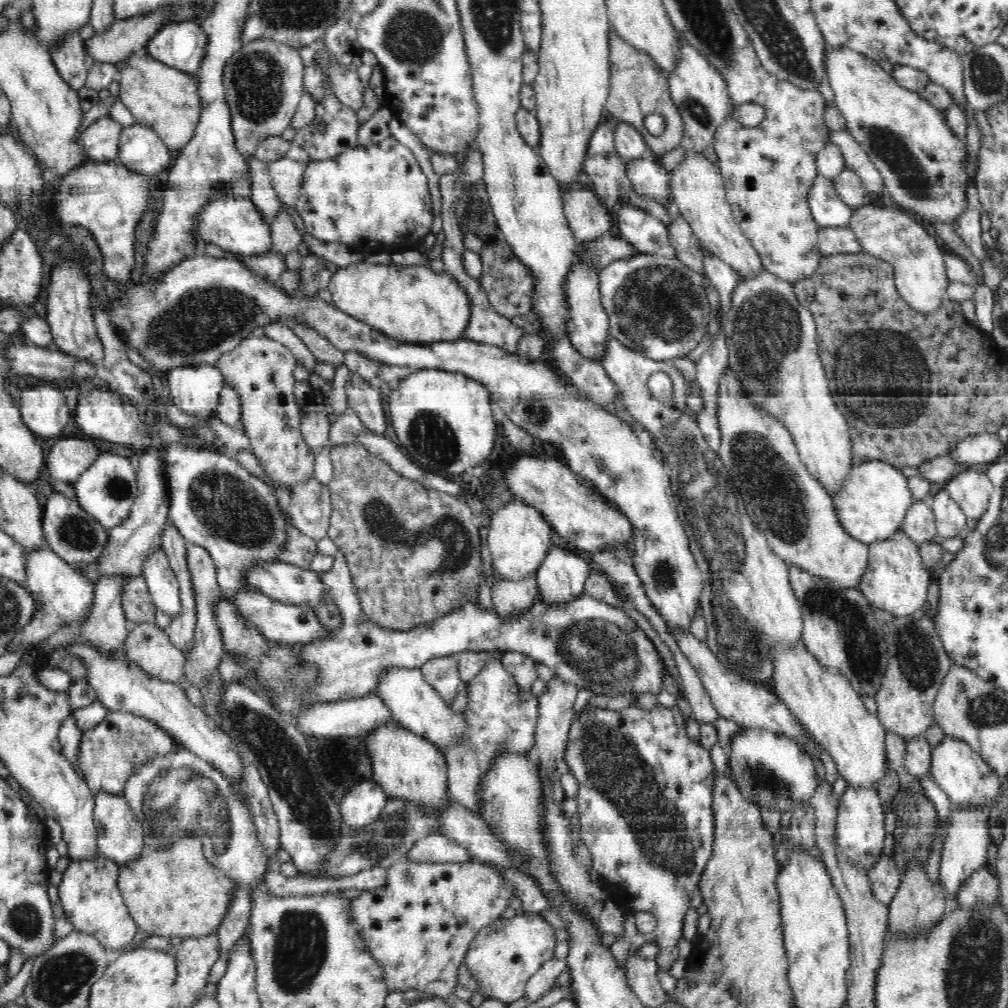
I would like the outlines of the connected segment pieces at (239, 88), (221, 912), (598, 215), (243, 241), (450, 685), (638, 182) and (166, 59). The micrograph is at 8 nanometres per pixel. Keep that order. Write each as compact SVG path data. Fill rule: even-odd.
M266 37L244 42L241 50L225 65L222 82L233 120L233 137L244 158L250 157L265 136L281 136L291 126L305 92L304 73L298 49Z
M183 833L173 841L167 852L148 847L143 846L143 852L138 859L120 866L117 878L123 903L138 928L146 931L148 935L179 936L184 939L216 933L231 903L234 883L218 867L207 862L199 836Z
M572 184L562 185L561 192L567 226L577 242L592 242L609 232L614 221L595 192L581 186L573 187Z
M235 196L222 198L222 200L209 201L203 205L202 210L192 225L192 246L198 246L198 240L206 244L214 244L224 252L232 254L264 254L271 246L270 222L264 220L258 212L257 205L251 199Z
M458 654L435 657L421 666L426 682L440 695L443 702L451 704L464 682L459 675Z
M650 157L638 158L626 165L628 179L633 186L633 192L648 196L649 200L665 206L672 198L670 176L663 164L658 164Z
M192 20L162 27L150 40L146 54L166 66L188 75L196 75L206 54L207 37L202 27Z

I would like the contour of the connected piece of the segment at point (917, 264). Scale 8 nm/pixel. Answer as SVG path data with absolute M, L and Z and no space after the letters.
M870 204L854 210L849 228L858 240L862 252L892 265L894 284L910 307L917 309L919 313L932 313L942 304L949 284L944 254L918 217L884 205Z

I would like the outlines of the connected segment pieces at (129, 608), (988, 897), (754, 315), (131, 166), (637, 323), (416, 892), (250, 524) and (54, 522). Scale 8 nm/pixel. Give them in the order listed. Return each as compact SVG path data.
M136 576L126 580L122 588L122 609L127 622L132 625L155 623L157 607L153 604L144 577Z
M987 866L975 870L957 892L959 906L970 909L974 905L990 905L998 901L999 880Z
M768 271L759 272L756 276L743 279L739 282L738 286L734 288L732 298L730 298L730 310L726 314L726 326L724 326L724 335L726 335L726 346L728 347L728 367L732 369L734 373L737 374L738 378L741 378L742 382L745 382L745 386L749 389L749 396L756 404L760 405L760 408L765 409L770 415L777 417L779 421L785 424L785 427L790 431L792 439L794 439L794 444L798 449L798 454L801 456L802 463L806 465L811 473L823 485L829 494L834 497L834 494L839 491L840 485L846 480L847 473L854 466L851 462L851 438L849 433L849 428L844 416L837 407L834 398L832 398L832 390L828 386L828 378L826 378L826 372L824 372L824 367L822 366L822 360L820 355L820 348L817 344L816 336L816 326L813 316L807 311L806 307L803 307L793 291L793 283L786 280L779 279L775 274Z
M134 124L121 131L116 165L137 175L158 176L170 166L170 151L150 128Z
M641 253L630 259L610 262L600 270L599 293L602 306L608 313L610 336L646 358L663 362L687 356L697 347L705 336L710 310L714 305L714 297L708 290L704 276L692 271L674 255L666 257L662 254Z
M399 858L387 868L387 879L382 887L374 891L363 891L360 896L349 902L349 919L353 927L358 931L360 938L366 945L368 951L374 957L376 963L382 967L384 980L389 992L405 992L410 988L420 992L426 992L430 995L439 996L448 999L453 997L454 988L458 985L458 966L464 960L464 956L474 937L480 932L481 928L492 924L497 918L501 917L502 912L508 907L508 899L515 894L515 889L506 881L506 879L496 872L491 864L484 864L475 858L464 863L414 863L408 861L408 858Z
M185 441L171 442L156 450L159 451L159 462L167 483L171 522L184 537L186 545L200 545L210 553L216 565L220 591L226 597L234 597L242 588L248 588L247 569L259 562L276 560L282 540L286 540L286 520L282 520L275 492L262 480L254 480L254 475L250 476L231 454L222 454Z
M55 493L50 495L44 506L44 520L42 520L43 540L47 547L54 551L68 564L82 567L90 561L98 560L109 539L109 533L94 517L80 506L76 499L64 498Z

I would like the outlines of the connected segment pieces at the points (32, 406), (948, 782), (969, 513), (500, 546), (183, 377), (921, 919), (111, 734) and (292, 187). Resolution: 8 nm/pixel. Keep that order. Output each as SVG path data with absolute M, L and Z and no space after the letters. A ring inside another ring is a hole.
M40 383L20 392L19 411L26 426L40 439L58 436L70 420L62 390Z
M946 735L931 750L931 778L949 797L950 807L991 805L1000 797L1000 779L985 760L965 741Z
M967 468L958 472L945 485L952 500L958 504L966 518L978 520L986 512L993 484L984 469Z
M514 498L501 506L491 516L487 536L494 576L498 575L503 580L522 580L532 572L537 573L539 564L542 564L546 553L553 545L553 531L545 516L526 501Z
M178 367L168 376L172 400L180 410L208 418L218 408L224 381L222 372L214 367Z
M912 864L901 877L900 888L896 891L892 902L889 904L887 927L896 929L898 932L906 932L907 929L914 929L915 926L926 928L934 925L944 912L944 905L948 898L948 892L944 885L930 884L928 872L922 864Z
M124 711L109 712L95 728L82 732L79 743L81 772L90 792L116 795L122 795L126 790L126 783L133 775L134 768L142 766L154 756L164 756L182 747L154 722Z
M286 156L279 160L268 161L266 171L268 171L268 175L272 179L271 185L279 194L282 203L295 204L306 168L308 168L308 162L295 162Z

